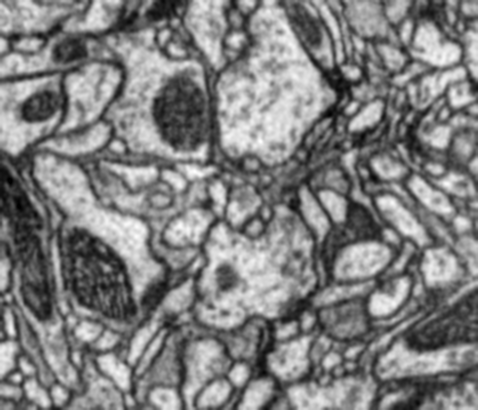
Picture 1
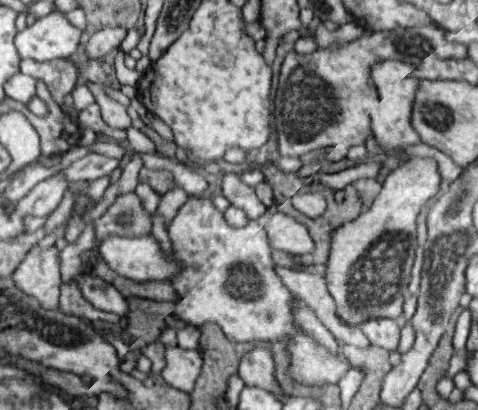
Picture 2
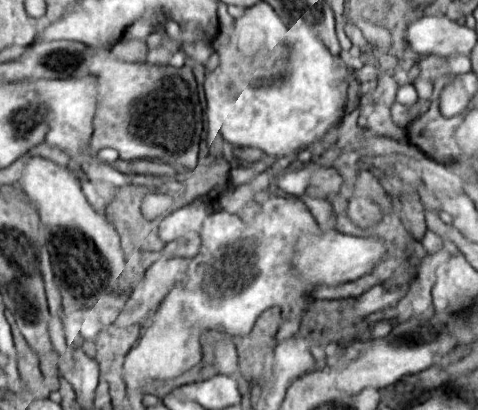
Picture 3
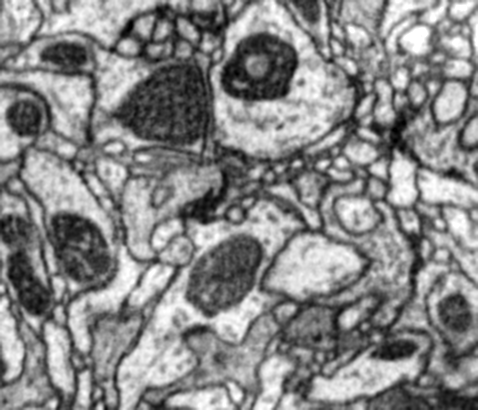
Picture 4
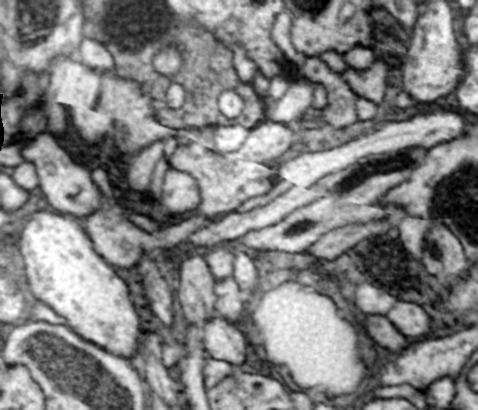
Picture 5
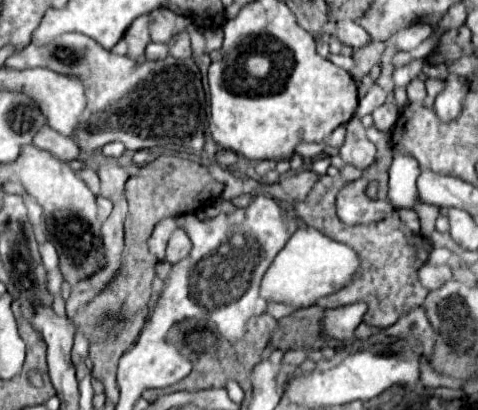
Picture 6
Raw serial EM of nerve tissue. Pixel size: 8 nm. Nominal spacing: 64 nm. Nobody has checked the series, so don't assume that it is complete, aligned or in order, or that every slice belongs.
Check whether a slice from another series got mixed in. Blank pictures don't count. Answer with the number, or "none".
5

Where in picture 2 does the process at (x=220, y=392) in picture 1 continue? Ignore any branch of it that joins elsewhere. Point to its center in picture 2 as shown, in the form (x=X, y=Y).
(x=259, y=406)

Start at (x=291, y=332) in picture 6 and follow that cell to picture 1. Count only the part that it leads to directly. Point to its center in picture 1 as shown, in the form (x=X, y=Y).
(x=346, y=322)

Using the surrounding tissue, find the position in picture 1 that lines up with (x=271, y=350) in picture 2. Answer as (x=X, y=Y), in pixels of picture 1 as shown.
(x=200, y=344)

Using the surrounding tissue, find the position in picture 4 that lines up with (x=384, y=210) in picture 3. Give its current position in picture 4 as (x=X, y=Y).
(x=378, y=217)

